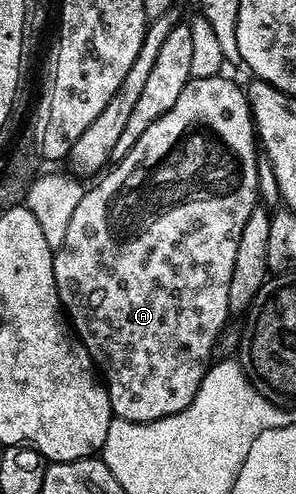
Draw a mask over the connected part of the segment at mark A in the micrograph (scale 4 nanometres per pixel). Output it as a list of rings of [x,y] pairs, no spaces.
[[[223,74],[193,78],[182,89],[178,101],[174,101],[171,109],[166,109],[158,121],[134,141],[134,149],[122,157],[120,163],[105,170],[93,187],[85,190],[82,201],[78,201],[78,209],[74,209],[74,217],[70,217],[70,225],[66,228],[66,241],[55,248],[52,256],[54,265],[54,281],[58,289],[60,306],[67,322],[92,354],[102,376],[110,397],[112,414],[117,419],[134,421],[135,423],[152,423],[162,417],[170,417],[190,401],[198,393],[198,385],[207,374],[213,362],[212,350],[217,350],[220,334],[226,330],[227,319],[230,319],[228,298],[230,297],[230,276],[234,273],[234,256],[238,250],[238,237],[242,237],[242,228],[250,218],[250,213],[258,205],[259,179],[256,168],[258,154],[258,136],[252,122],[252,110],[248,107],[248,96],[243,86],[239,87],[232,79],[224,79]]]

